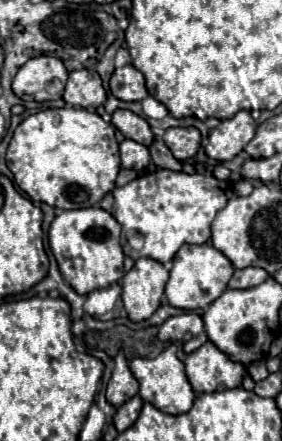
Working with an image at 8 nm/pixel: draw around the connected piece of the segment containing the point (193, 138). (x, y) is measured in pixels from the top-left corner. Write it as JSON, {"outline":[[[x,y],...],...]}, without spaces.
{"outline":[[[172,127],[164,133],[164,143],[176,159],[190,159],[200,149],[200,131],[196,127]]]}

